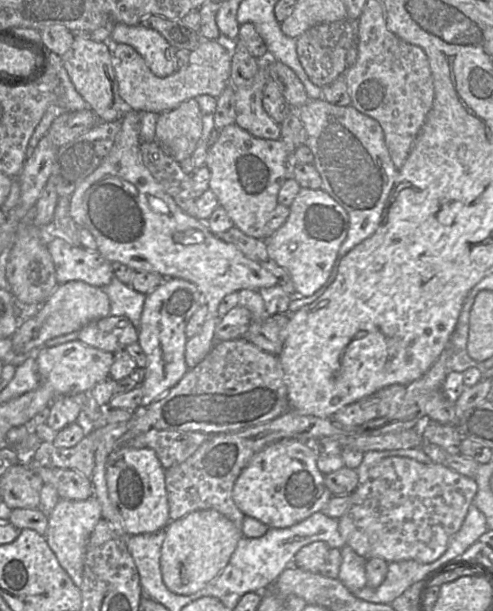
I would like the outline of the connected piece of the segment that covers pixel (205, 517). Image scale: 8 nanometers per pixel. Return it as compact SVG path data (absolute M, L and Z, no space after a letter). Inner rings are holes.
M216 510L191 512L166 526L162 545L161 571L167 588L178 595L192 595L205 588L227 566L242 532Z

